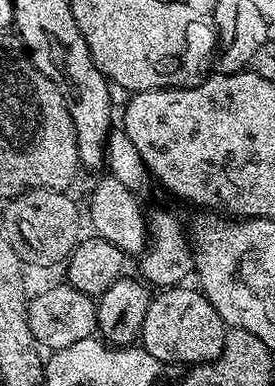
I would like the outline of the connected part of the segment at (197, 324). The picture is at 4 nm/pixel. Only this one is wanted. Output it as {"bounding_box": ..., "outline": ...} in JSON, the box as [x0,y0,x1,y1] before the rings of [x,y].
{"bounding_box":[141,285,229,365],"outline":[[[176,285],[160,290],[152,298],[149,313],[145,313],[141,346],[163,365],[211,363],[223,352],[229,330],[227,324],[219,316],[217,309],[213,309],[202,290],[187,286]]]}

